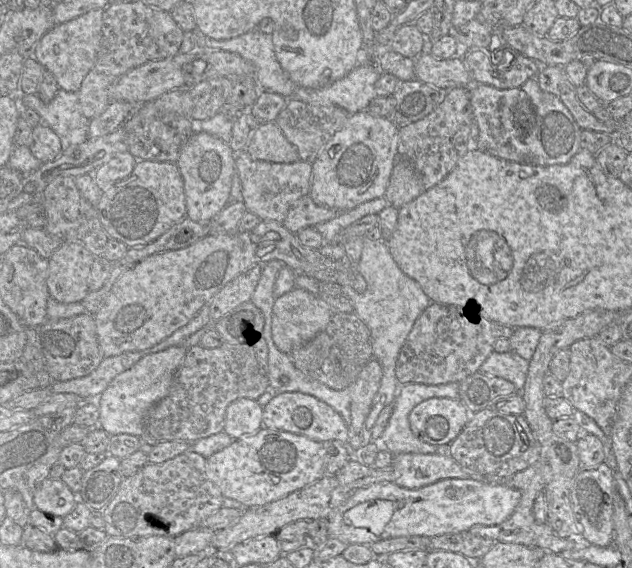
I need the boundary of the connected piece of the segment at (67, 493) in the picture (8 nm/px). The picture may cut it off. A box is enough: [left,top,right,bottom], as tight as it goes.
[34,478,77,518]

